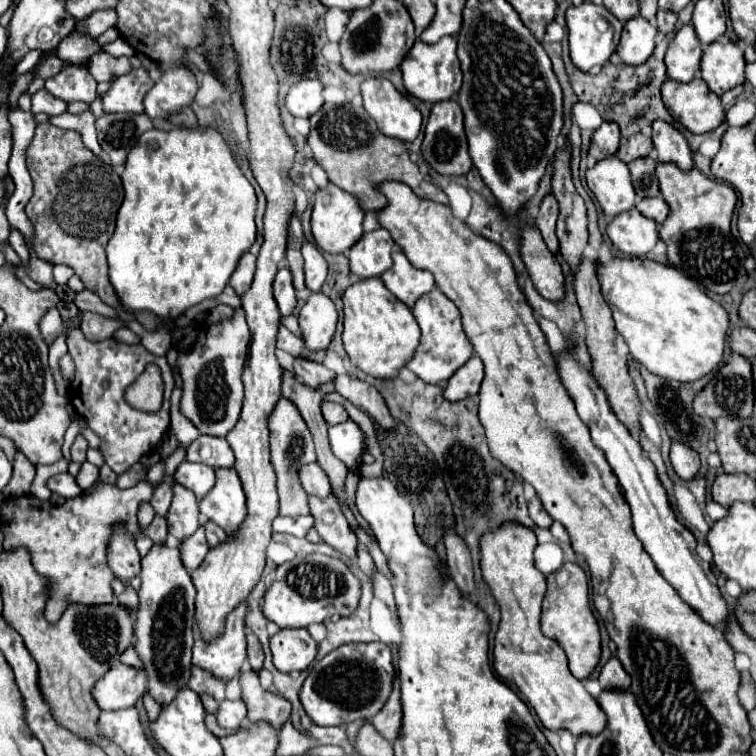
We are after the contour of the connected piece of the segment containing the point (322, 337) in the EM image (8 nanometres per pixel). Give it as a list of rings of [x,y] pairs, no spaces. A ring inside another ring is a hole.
[[[310,294],[302,312],[300,328],[304,332],[304,342],[310,350],[322,350],[330,344],[338,324],[338,312],[334,302],[324,294]]]

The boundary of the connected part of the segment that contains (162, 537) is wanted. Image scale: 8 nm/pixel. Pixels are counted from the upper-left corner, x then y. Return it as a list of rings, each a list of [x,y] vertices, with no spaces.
[[[154,516],[150,526],[146,526],[146,528],[140,526],[140,534],[148,536],[154,544],[164,544],[166,542],[166,532],[168,532],[166,518],[162,518],[162,516]]]

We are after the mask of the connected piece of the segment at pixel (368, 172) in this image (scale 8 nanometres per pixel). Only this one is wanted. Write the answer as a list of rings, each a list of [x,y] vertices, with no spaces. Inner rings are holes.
[[[324,104],[310,118],[312,130],[308,136],[308,146],[314,152],[314,160],[328,172],[332,184],[340,186],[342,190],[358,196],[360,206],[364,212],[372,210],[378,212],[386,208],[386,198],[378,192],[378,186],[384,180],[398,180],[408,184],[416,196],[424,200],[434,200],[440,204],[448,204],[446,194],[440,186],[436,186],[430,176],[424,176],[418,166],[406,154],[404,142],[396,142],[376,130],[376,122],[364,108],[354,108],[352,104]],[[432,182],[432,186],[430,186]]]

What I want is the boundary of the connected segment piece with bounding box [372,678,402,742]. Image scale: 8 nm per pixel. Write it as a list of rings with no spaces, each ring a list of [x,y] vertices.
[[[396,678],[390,700],[372,718],[372,724],[388,742],[392,742],[400,732],[400,722],[402,722],[402,706],[400,706],[400,688],[398,688],[398,678]]]

